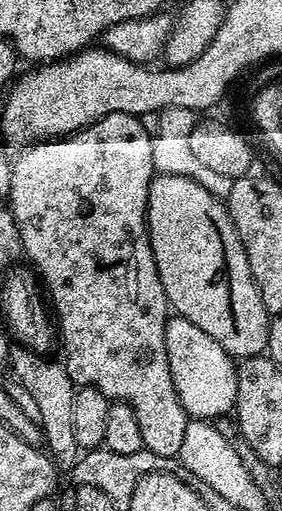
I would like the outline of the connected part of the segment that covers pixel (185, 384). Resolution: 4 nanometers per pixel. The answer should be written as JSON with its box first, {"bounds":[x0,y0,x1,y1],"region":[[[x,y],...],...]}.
{"bounds":[166,315,238,422],"region":[[[173,315],[166,326],[166,350],[178,398],[189,417],[212,422],[235,409],[238,394],[237,361],[229,356],[226,349],[218,346],[218,342],[214,342],[206,330],[198,330],[194,322]]]}

